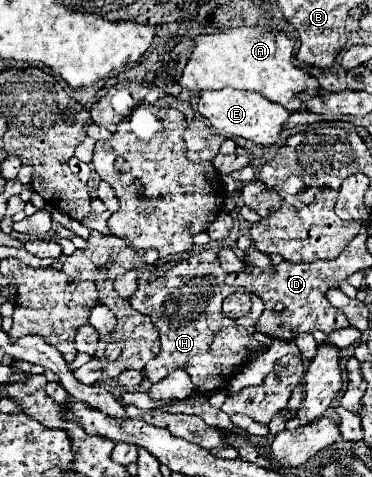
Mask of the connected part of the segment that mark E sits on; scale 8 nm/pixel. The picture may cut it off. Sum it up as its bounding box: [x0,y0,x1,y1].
[197,89,289,145]

